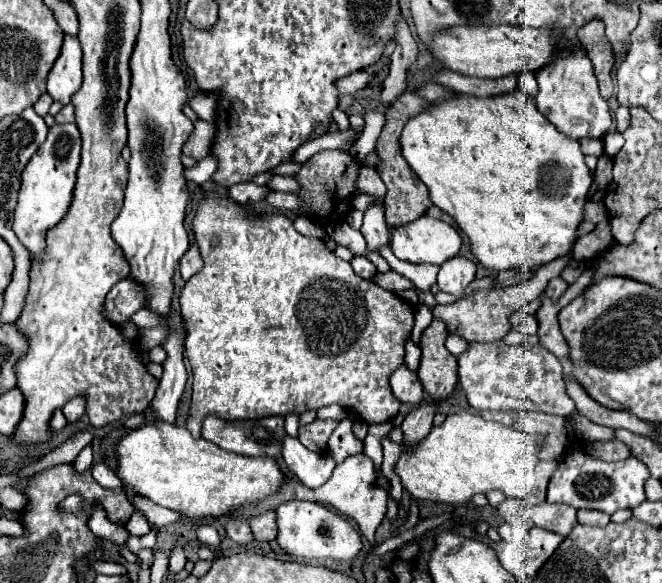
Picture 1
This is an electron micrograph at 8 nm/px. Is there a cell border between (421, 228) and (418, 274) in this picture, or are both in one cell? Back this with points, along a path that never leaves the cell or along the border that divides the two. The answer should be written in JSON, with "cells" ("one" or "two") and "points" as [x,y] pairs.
{"cells":"two","points":[[389,244],[392,253],[402,261],[415,264],[429,263],[439,266]]}

